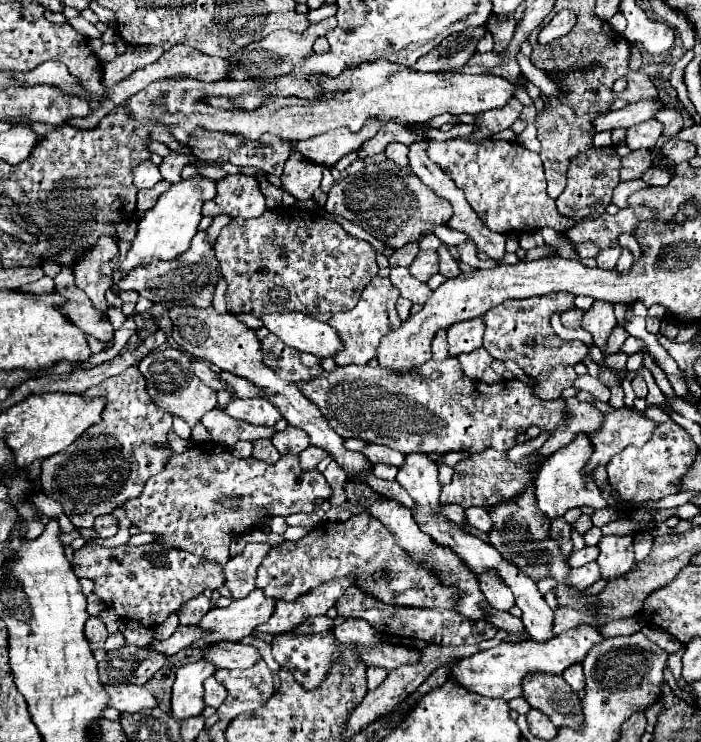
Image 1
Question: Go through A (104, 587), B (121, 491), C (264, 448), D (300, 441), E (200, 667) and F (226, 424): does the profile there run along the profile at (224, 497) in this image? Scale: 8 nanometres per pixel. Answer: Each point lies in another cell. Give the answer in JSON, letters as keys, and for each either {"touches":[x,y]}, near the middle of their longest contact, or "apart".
{"A":{"touches":[188,552]},"B":{"touches":[147,479]},"C":{"touches":[265,461]},"D":{"touches":[289,453]},"E":"apart","F":{"touches":[221,444]}}

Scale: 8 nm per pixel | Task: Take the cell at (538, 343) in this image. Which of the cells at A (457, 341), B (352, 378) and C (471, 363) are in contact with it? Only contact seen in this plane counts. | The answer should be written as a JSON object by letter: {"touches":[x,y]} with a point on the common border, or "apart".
{"A":{"touches":[484,330]},"B":{"touches":[543,398]},"C":{"touches":[487,351]}}

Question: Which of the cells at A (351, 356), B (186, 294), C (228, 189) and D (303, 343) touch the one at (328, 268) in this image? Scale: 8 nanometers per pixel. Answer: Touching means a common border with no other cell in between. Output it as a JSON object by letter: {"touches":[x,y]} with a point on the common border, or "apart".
{"A":{"touches":[357,301]},"B":{"touches":[216,259]},"C":{"touches":[250,218]},"D":{"touches":[295,310]}}

